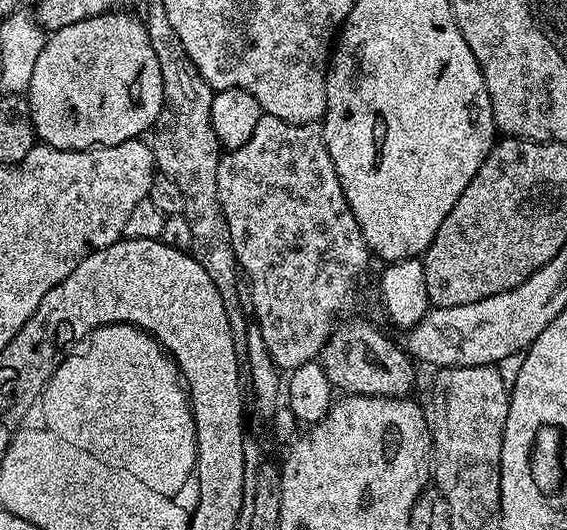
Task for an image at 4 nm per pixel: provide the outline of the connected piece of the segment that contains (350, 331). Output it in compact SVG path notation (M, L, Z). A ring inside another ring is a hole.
M367 320L340 323L325 342L317 360L322 364L332 389L348 396L412 395L415 388L415 368L412 357L399 348L383 332L378 332ZM400 348L400 349L399 349ZM412 364L412 365L411 365Z

